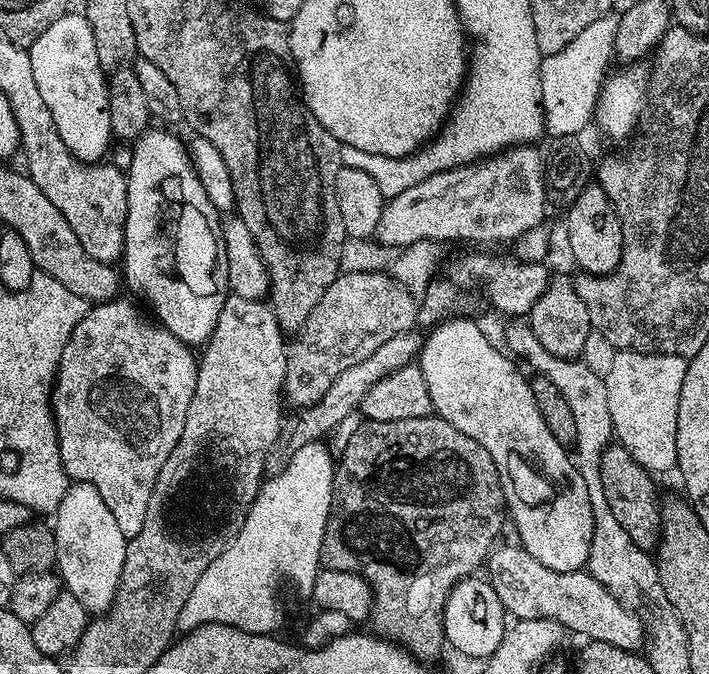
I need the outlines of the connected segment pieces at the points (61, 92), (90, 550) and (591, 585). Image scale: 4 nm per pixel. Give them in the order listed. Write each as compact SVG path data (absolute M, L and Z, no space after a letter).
M87 15L59 16L40 37L27 49L30 66L34 70L34 82L38 82L46 106L50 106L50 115L54 118L54 126L58 126L58 134L62 134L62 142L85 164L96 164L103 161L108 152L108 143L113 143L111 128L111 111L108 109L109 81L106 79L104 67L98 62L98 46L94 46L94 30L90 30Z
M73 483L54 513L56 533L56 568L63 587L90 614L103 614L114 602L122 566L126 562L128 540L118 530L110 506L102 502L102 494L89 484Z
M521 546L500 548L486 561L487 579L498 594L505 613L516 620L552 619L569 633L577 632L585 641L610 642L627 652L639 653L646 644L644 621L618 602L602 582L598 582L587 570L559 572L550 570L536 558L532 558Z

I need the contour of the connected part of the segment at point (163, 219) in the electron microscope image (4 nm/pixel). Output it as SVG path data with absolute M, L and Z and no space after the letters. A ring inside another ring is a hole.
M164 126L149 127L147 131L141 133L134 141L136 149L132 152L132 161L126 167L128 178L128 213L126 214L126 226L124 227L124 254L122 257L122 280L132 292L137 292L146 303L152 307L151 315L168 331L174 334L183 344L189 346L203 346L207 344L212 336L212 331L216 328L218 314L224 305L224 299L230 295L228 287L227 270L222 263L222 241L218 235L218 217L216 218L216 208L212 205L212 200L208 197L209 189L206 187L203 179L192 169L192 160L188 157L188 152L184 149L184 144L172 132Z

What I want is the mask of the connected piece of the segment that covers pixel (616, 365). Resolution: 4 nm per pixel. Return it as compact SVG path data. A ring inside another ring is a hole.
M623 350L615 355L608 364L608 372L603 373L615 439L647 472L673 471L678 458L678 398L682 394L688 360L683 356Z

